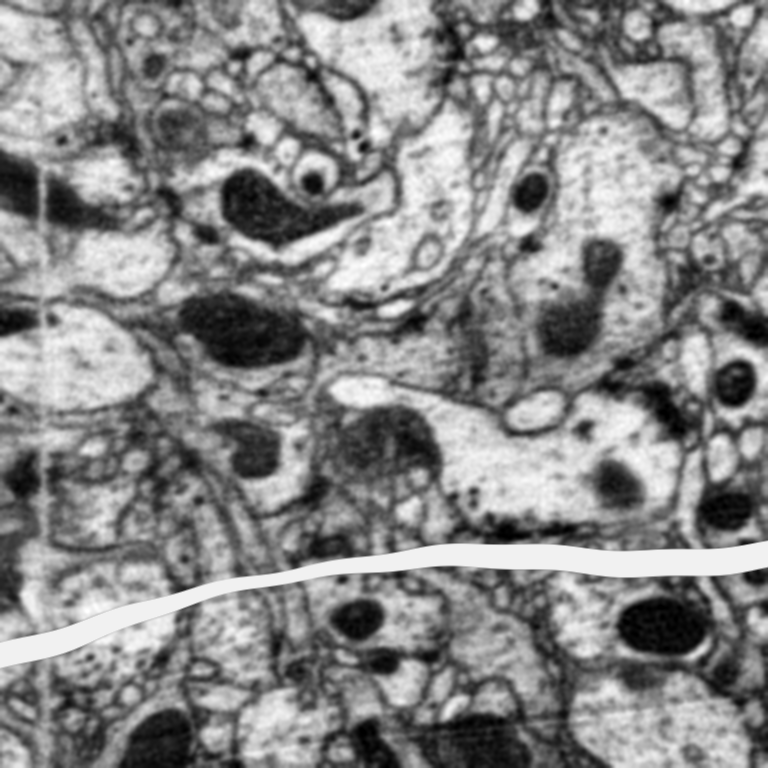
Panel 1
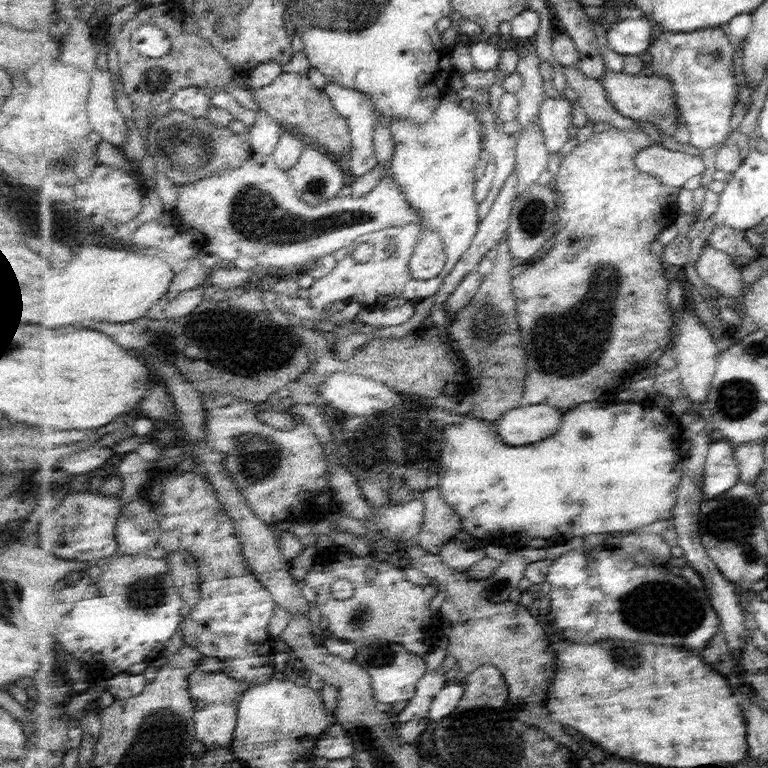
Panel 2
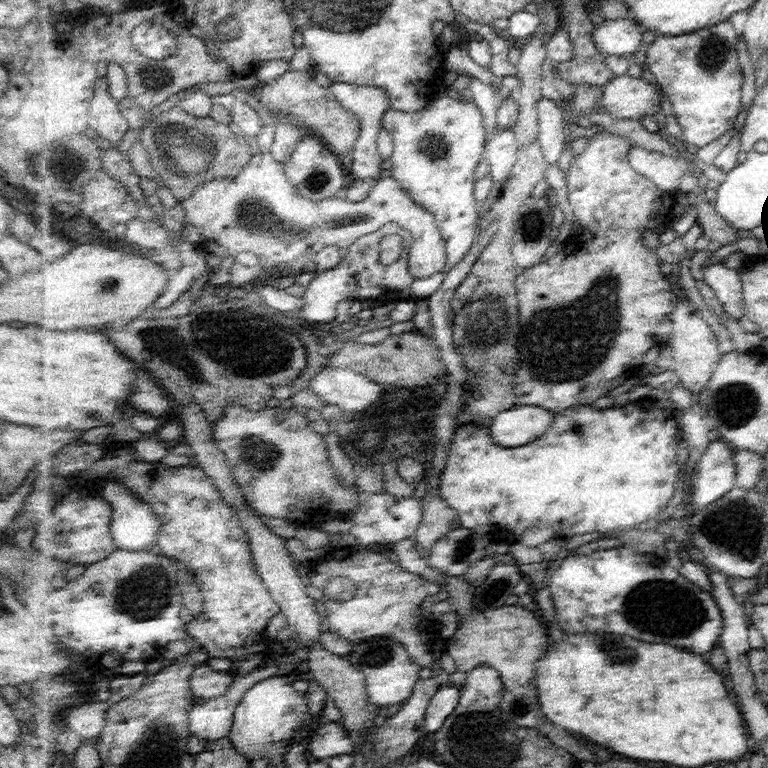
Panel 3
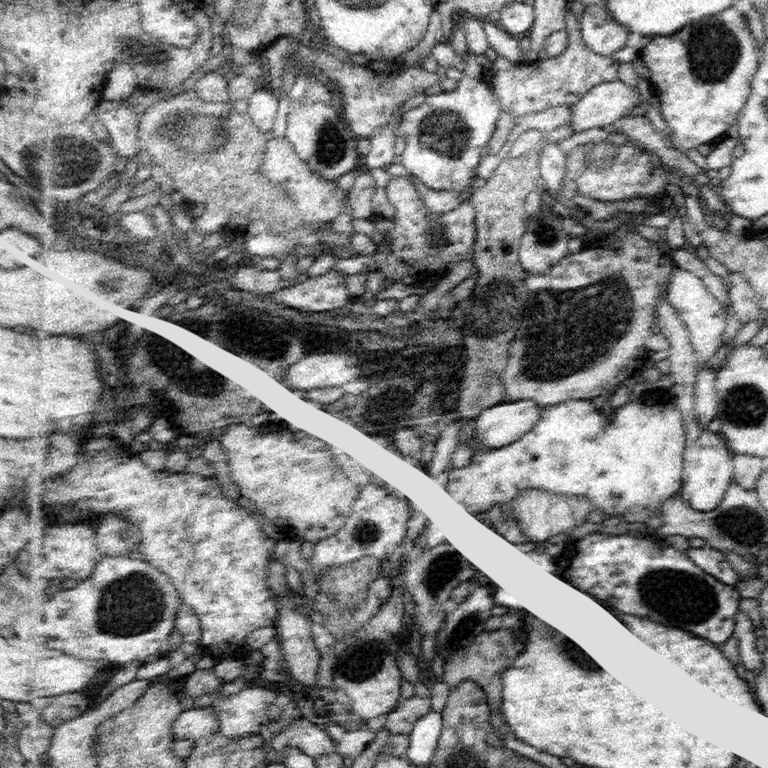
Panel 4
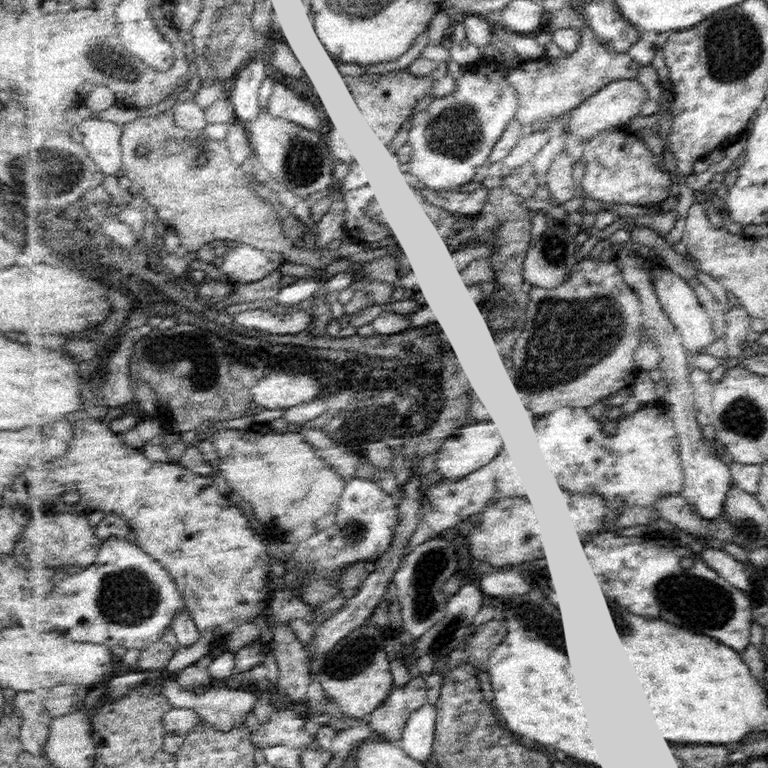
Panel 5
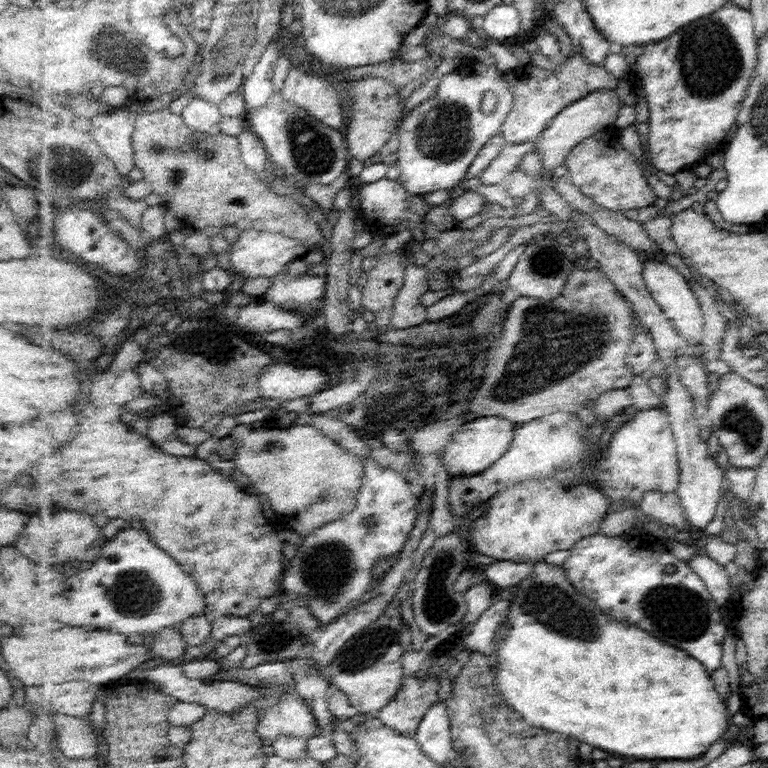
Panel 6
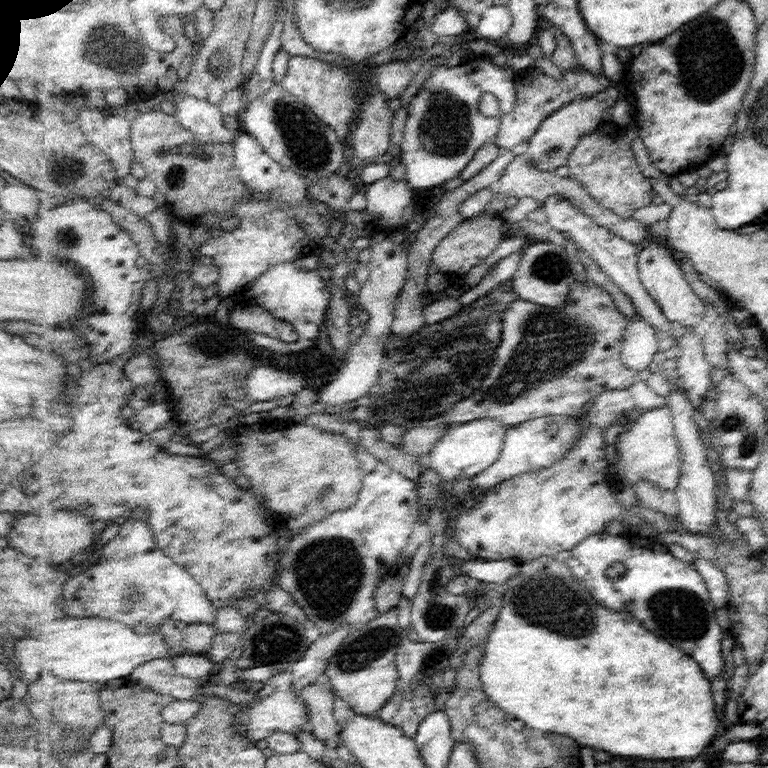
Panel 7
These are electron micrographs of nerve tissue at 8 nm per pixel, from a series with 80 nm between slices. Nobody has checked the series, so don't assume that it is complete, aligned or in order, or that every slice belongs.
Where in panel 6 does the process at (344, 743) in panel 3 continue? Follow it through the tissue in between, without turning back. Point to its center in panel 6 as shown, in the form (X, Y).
(289, 716)

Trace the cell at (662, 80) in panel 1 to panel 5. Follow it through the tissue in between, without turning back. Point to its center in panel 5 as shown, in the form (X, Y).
(617, 105)

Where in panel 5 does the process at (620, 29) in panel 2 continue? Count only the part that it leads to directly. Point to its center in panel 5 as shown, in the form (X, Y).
(601, 13)

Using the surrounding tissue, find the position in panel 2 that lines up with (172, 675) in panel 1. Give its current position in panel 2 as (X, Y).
(171, 668)

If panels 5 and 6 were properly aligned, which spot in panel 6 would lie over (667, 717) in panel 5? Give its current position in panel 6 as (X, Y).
(634, 732)

